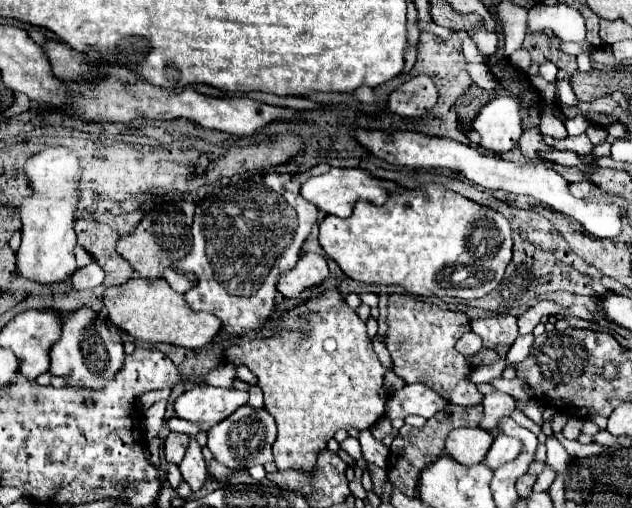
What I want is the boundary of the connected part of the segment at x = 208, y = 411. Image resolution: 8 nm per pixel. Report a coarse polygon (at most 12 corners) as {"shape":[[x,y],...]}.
{"shape":[[195,385],[177,397],[179,419],[207,433],[247,401],[247,391]]}

